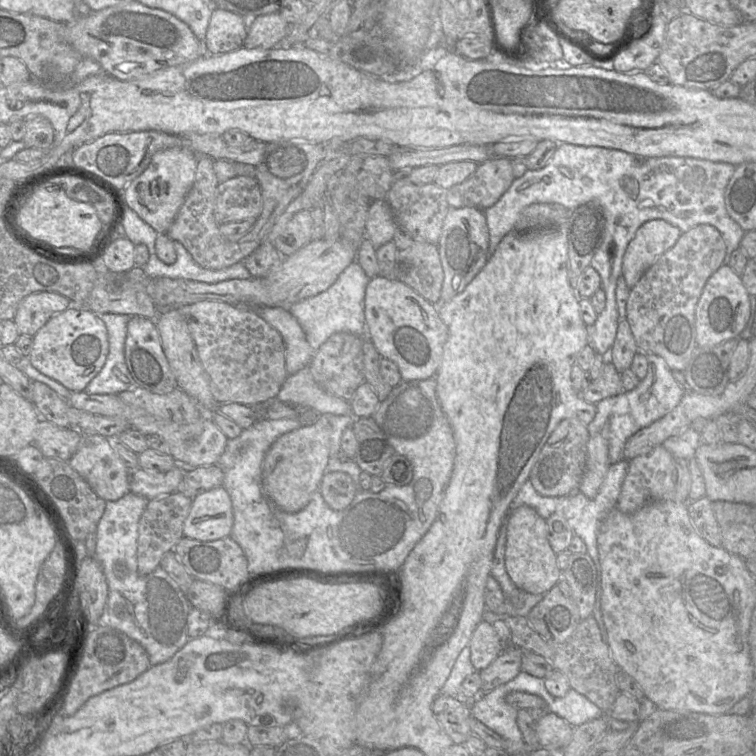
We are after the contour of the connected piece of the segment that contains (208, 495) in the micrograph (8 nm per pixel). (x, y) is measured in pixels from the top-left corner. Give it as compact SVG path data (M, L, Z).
M223 486L214 487L192 499L190 512L183 524L183 536L199 541L230 537L234 523L232 501Z

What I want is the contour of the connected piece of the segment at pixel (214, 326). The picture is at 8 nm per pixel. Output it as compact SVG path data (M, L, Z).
M203 300L177 310L186 321L219 404L232 402L260 408L277 398L288 376L285 344L279 331L261 318L256 308Z

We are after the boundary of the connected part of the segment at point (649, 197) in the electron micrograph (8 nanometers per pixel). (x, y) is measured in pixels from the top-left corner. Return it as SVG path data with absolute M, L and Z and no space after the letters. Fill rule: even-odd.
M558 144L543 168L527 170L521 177L515 178L501 198L483 211L489 231L488 255L491 257L494 254L503 237L513 232L523 210L533 203L559 204L572 211L582 204L597 201L604 211L605 230L603 241L590 265L601 277L606 304L604 310L597 314L595 323L588 327L588 335L589 344L595 353L608 356L619 323L617 280L622 274L622 261L627 246L641 225L661 219L679 228L682 233L701 224L712 225L726 243L723 264L729 264L733 252L746 233L729 216L725 204L725 191L735 169L736 166L729 163L689 157L640 159L616 149ZM560 166L568 168L572 177L564 176L559 170Z

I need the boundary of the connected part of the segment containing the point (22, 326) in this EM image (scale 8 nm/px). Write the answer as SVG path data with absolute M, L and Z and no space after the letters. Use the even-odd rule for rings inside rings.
M34 292L21 300L13 322L20 335L34 336L50 318L70 306L70 300L59 293Z

